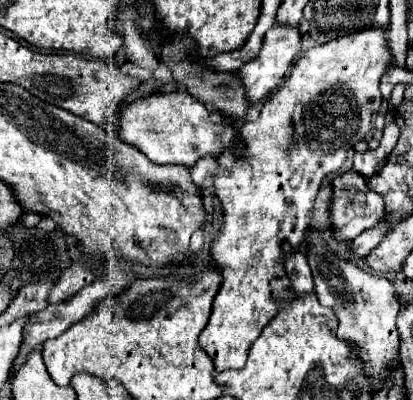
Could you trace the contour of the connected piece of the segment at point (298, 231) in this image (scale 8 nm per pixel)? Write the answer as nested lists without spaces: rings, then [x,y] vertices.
[[[367,28],[307,50],[295,62],[285,84],[279,86],[269,100],[265,100],[259,120],[245,122],[239,130],[247,146],[243,158],[235,158],[233,152],[217,158],[219,166],[223,166],[227,174],[219,172],[213,176],[215,196],[223,206],[223,220],[217,238],[211,242],[209,254],[215,264],[215,272],[221,276],[221,284],[213,300],[209,324],[199,336],[199,344],[213,358],[215,370],[243,368],[249,346],[255,342],[255,338],[259,338],[265,324],[277,312],[275,296],[293,292],[291,282],[283,272],[283,252],[289,248],[299,248],[303,242],[321,180],[329,172],[339,170],[347,158],[347,152],[371,132],[373,114],[377,114],[381,106],[379,80],[389,66],[395,66],[395,62],[389,48],[389,34],[383,28]]]

